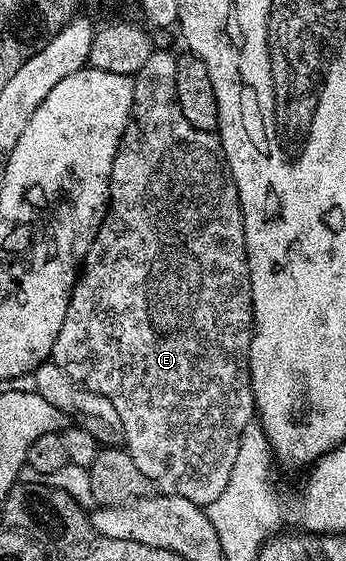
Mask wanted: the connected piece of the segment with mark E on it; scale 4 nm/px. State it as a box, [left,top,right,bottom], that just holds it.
[51,49,255,508]

